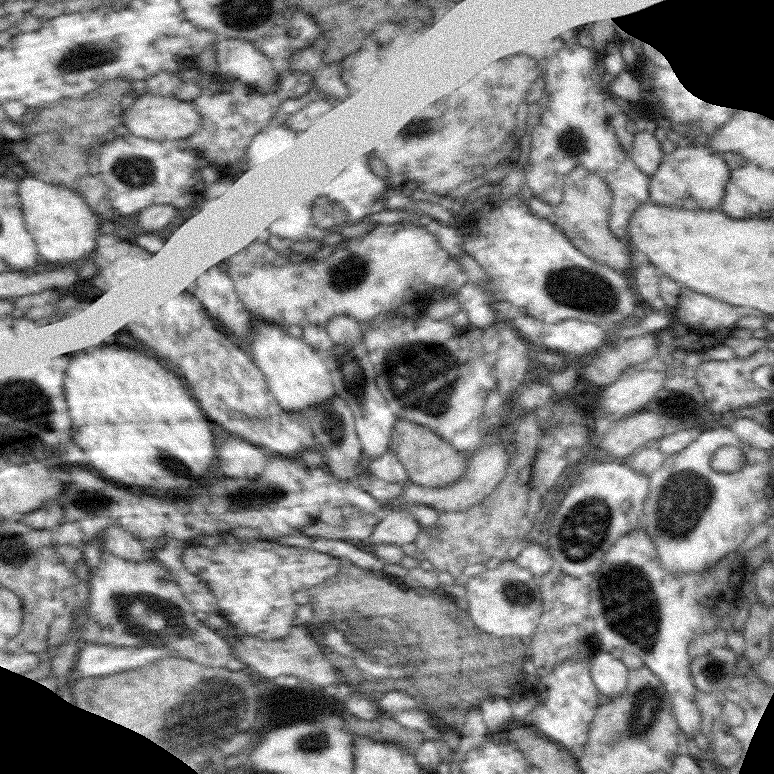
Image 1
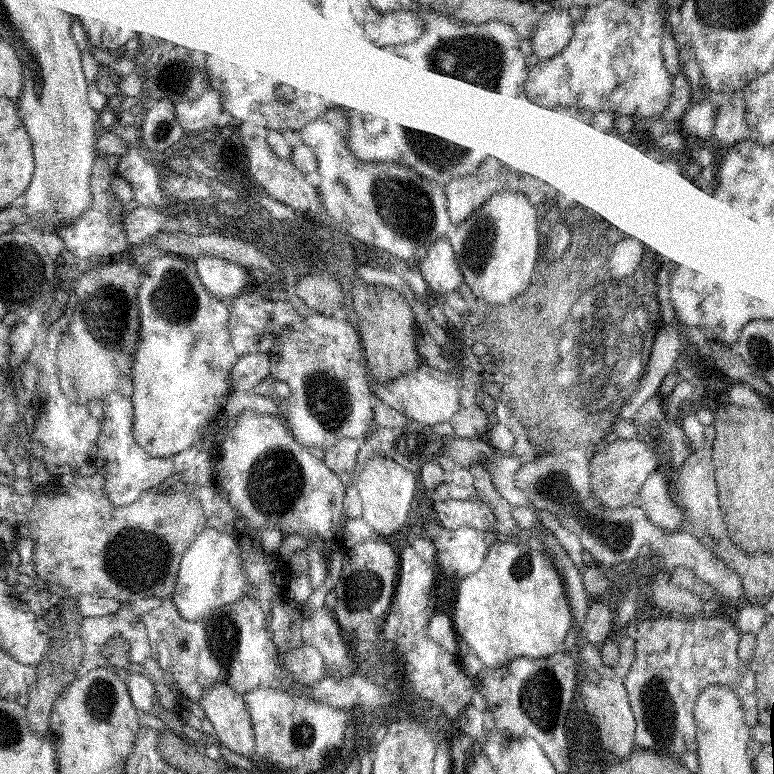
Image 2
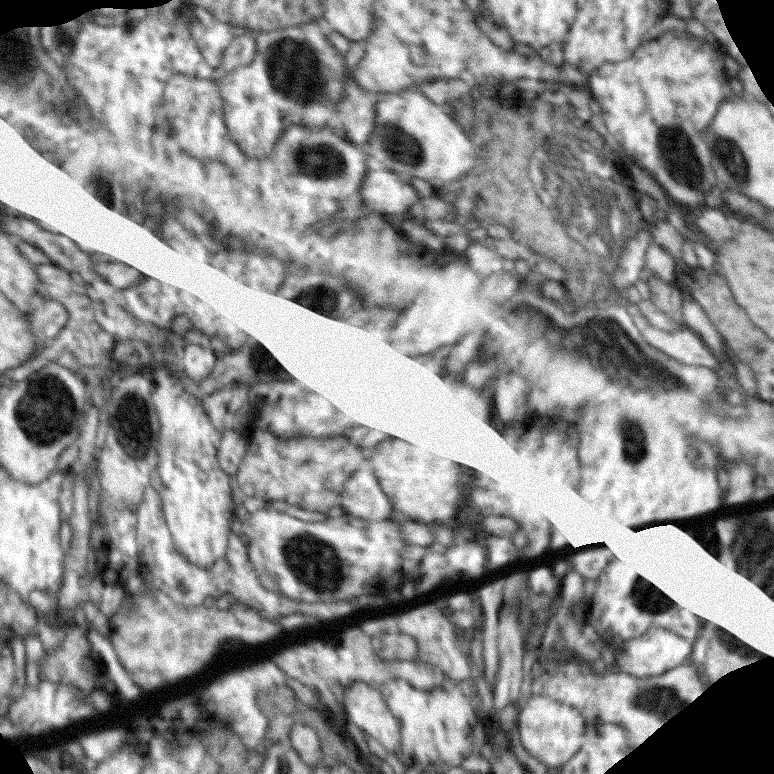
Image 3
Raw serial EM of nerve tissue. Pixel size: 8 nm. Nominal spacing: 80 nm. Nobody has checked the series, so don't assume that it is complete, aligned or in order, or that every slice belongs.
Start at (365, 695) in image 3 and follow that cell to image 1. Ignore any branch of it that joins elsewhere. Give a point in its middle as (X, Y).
(158, 120)

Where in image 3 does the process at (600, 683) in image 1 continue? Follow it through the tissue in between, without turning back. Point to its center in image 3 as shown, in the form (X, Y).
(348, 11)

